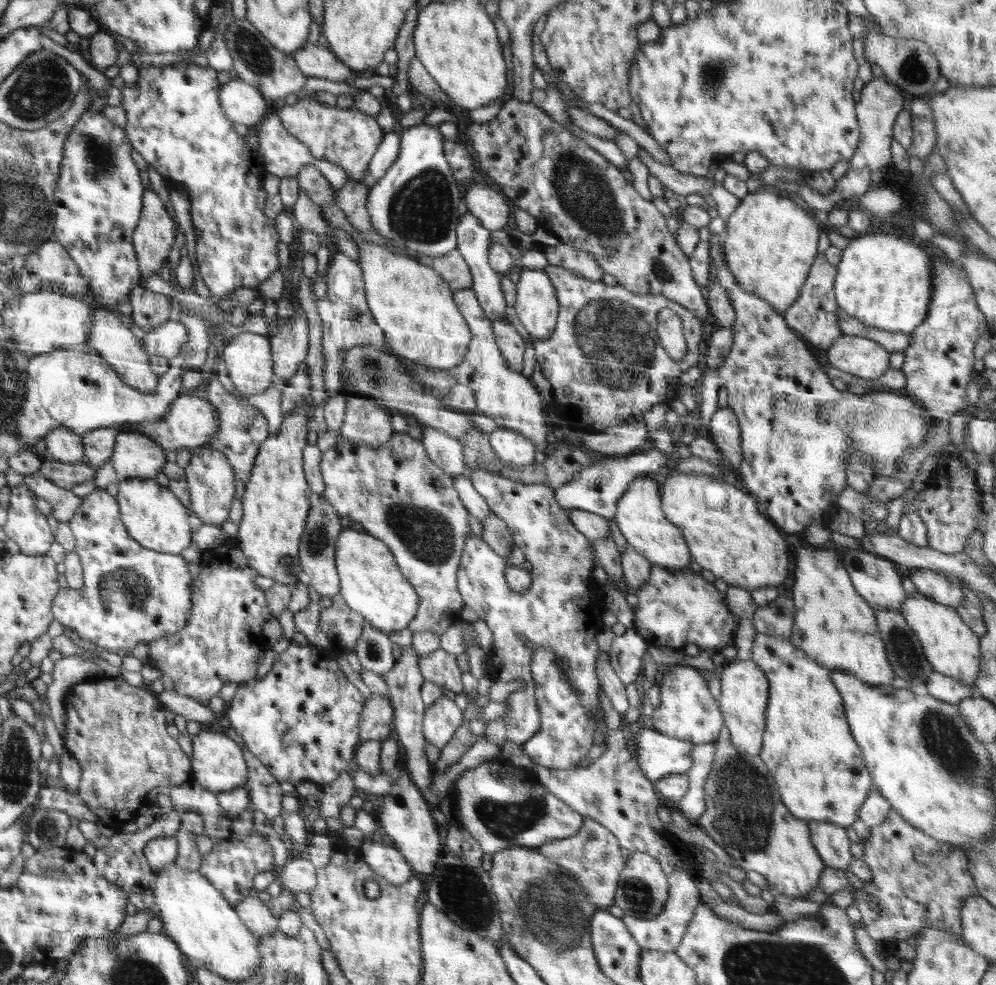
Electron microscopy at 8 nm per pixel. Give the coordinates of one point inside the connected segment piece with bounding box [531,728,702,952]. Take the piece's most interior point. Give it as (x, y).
(612, 790)

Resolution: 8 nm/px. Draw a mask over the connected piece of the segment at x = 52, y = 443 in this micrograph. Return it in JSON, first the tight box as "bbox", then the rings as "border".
{"bbox":[45,428,85,464],"border":[[[68,428],[52,430],[45,437],[46,453],[55,461],[68,464],[85,459],[85,444],[82,437]]]}

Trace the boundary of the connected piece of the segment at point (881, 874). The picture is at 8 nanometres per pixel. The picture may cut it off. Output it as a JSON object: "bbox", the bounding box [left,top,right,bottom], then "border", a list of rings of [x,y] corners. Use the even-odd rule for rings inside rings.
{"bbox":[853,808,979,943],"border":[[[893,808],[882,824],[870,830],[870,837],[860,841],[864,844],[862,858],[870,867],[872,878],[853,895],[853,905],[862,913],[861,922],[870,938],[884,943],[892,943],[892,938],[914,940],[926,927],[942,928],[946,933],[960,936],[963,901],[979,896],[964,852],[914,828]],[[869,894],[877,898],[880,914],[868,908]]]}

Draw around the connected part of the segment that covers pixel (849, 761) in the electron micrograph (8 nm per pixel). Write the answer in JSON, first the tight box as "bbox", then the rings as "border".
{"bbox":[750,633,873,828],"border":[[[757,633],[753,640],[753,649],[750,659],[753,660],[754,664],[762,668],[766,678],[769,680],[769,699],[766,708],[765,731],[763,732],[762,737],[762,748],[758,755],[766,765],[766,768],[768,768],[768,772],[774,777],[781,801],[786,805],[786,808],[800,820],[824,820],[830,823],[839,824],[844,828],[852,826],[852,823],[859,819],[858,813],[860,807],[864,804],[866,797],[871,791],[873,780],[870,776],[870,772],[868,772],[868,769],[866,768],[860,747],[857,745],[857,742],[850,732],[841,694],[836,688],[836,685],[832,682],[829,670],[825,666],[814,662],[805,652],[798,650],[788,638],[784,638],[783,636],[766,636],[762,633]]]}

